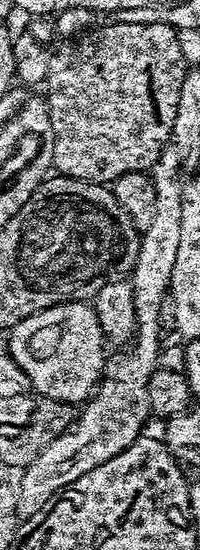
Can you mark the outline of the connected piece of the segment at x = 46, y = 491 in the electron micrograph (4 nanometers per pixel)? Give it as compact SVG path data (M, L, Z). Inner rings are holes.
M173 147L162 149L161 155L156 159L156 163L148 171L153 180L153 203L152 213L149 221L142 227L137 255L131 264L132 274L130 280L133 283L133 299L135 300L137 331L129 347L117 350L111 358L110 356L103 364L103 376L99 380L94 393L81 408L78 418L70 431L64 432L50 442L48 446L39 453L38 457L25 469L21 470L22 477L16 484L16 511L19 518L25 519L36 515L52 495L56 495L66 485L71 485L80 475L84 475L89 470L94 470L100 463L107 462L114 455L126 449L143 432L143 425L146 419L151 416L151 403L148 398L148 379L158 367L158 351L160 349L160 331L162 331L161 316L164 312L164 299L167 300L170 288L172 268L176 263L177 248L180 247L180 207L182 206L182 186L183 178L180 179L182 171L181 157L178 150Z

